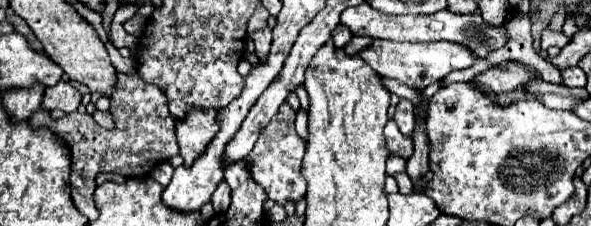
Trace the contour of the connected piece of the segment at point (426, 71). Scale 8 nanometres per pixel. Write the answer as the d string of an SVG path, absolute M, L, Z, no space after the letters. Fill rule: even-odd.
M373 40L365 50L359 52L359 56L379 74L387 78L395 78L407 86L413 88L425 88L441 78L445 78L453 70L469 68L471 62L475 62L473 52L465 50L465 46L459 46L455 42L395 42L395 40Z

